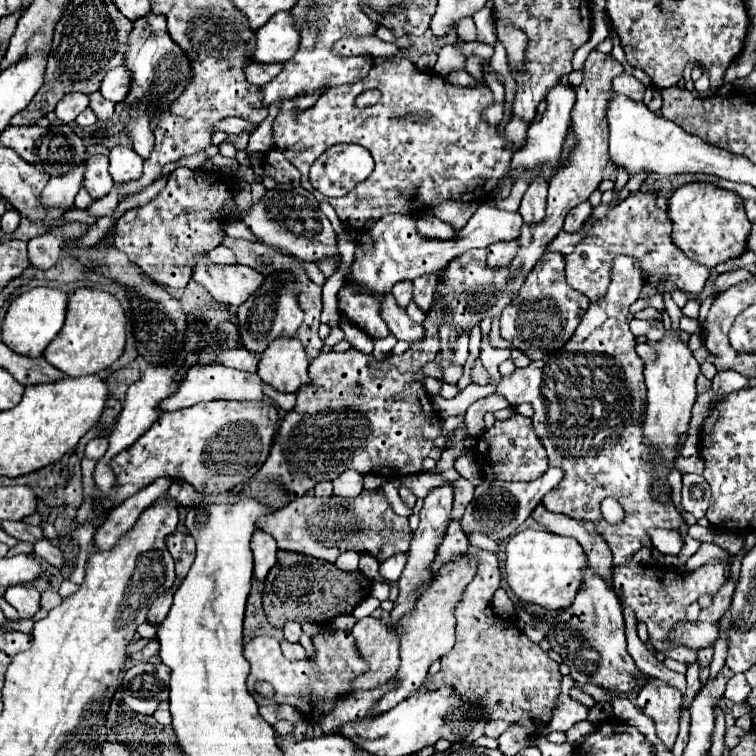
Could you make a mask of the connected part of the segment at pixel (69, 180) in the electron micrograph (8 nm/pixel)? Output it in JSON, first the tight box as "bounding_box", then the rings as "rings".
{"bounding_box":[40,166,84,210],"rings":[[[80,166],[78,170],[72,170],[64,176],[50,178],[46,188],[42,190],[40,206],[44,210],[72,208],[74,206],[74,196],[78,194],[78,190],[82,186],[82,178],[84,178],[84,166]]]}

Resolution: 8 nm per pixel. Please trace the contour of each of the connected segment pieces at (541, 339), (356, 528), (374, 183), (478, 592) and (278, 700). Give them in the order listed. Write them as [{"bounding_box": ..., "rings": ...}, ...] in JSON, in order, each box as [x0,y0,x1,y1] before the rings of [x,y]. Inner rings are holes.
[{"bounding_box":[500,250,590,360],"rings":[[[548,250],[542,256],[542,262],[538,262],[538,266],[534,268],[534,274],[526,278],[526,286],[522,286],[522,294],[518,302],[512,302],[504,308],[500,320],[500,334],[514,348],[522,350],[530,360],[540,360],[548,352],[560,350],[570,340],[588,304],[590,300],[582,292],[576,292],[566,284],[564,256],[560,252]]]},{"bounding_box":[262,490,412,562],"rings":[[[382,490],[366,492],[358,498],[342,500],[342,498],[316,498],[302,496],[292,500],[282,510],[276,510],[270,518],[264,518],[262,530],[268,532],[280,550],[298,552],[306,556],[314,556],[326,562],[336,562],[336,558],[344,550],[366,552],[376,560],[386,560],[396,552],[406,552],[412,540],[412,530],[408,526],[408,518],[396,516],[388,506]]]},{"bounding_box":[274,56,514,230],"rings":[[[394,56],[386,58],[372,66],[370,74],[362,78],[362,82],[356,82],[354,86],[334,86],[334,90],[328,90],[318,98],[318,102],[302,112],[302,114],[278,114],[274,120],[274,142],[276,148],[282,150],[282,154],[300,170],[302,174],[302,186],[310,190],[318,200],[326,200],[336,210],[338,218],[342,220],[344,228],[352,230],[368,230],[370,222],[376,222],[382,214],[394,214],[394,212],[408,212],[414,210],[426,210],[428,206],[434,206],[444,200],[460,200],[460,202],[481,202],[486,197],[480,197],[481,191],[490,194],[490,190],[504,178],[506,170],[510,168],[510,158],[514,154],[514,146],[500,134],[496,134],[496,128],[480,120],[480,112],[490,106],[490,90],[484,84],[478,86],[454,86],[446,78],[438,76],[434,70],[420,72],[414,68],[414,64],[408,58]],[[370,88],[378,88],[382,92],[382,98],[378,104],[368,108],[354,108],[354,98]],[[410,112],[426,112],[430,116],[428,122],[414,122],[414,120],[400,120],[398,116],[410,114]],[[334,144],[360,144],[366,150],[370,150],[376,166],[372,176],[368,176],[364,182],[360,182],[350,194],[342,198],[326,198],[320,192],[316,192],[308,180],[308,170],[312,162],[324,154]]]},{"bounding_box":[428,546,562,738],"rings":[[[468,546],[468,552],[476,562],[476,574],[464,588],[462,598],[454,610],[456,618],[456,644],[440,658],[442,668],[430,678],[428,688],[436,690],[442,684],[450,684],[468,702],[482,698],[488,712],[486,736],[498,738],[508,724],[520,722],[530,734],[538,734],[552,718],[556,696],[560,694],[562,674],[558,662],[552,660],[538,644],[530,642],[524,632],[518,632],[514,622],[502,620],[490,608],[494,592],[500,588],[500,566],[494,552]]]},{"bounding_box":[244,632,366,718],"rings":[[[332,632],[330,636],[316,636],[312,638],[316,656],[304,662],[290,662],[282,656],[280,642],[270,636],[252,638],[244,646],[244,658],[250,662],[250,676],[248,676],[248,690],[258,700],[258,704],[290,704],[298,708],[304,718],[320,718],[334,706],[334,702],[348,694],[350,680],[354,680],[362,670],[366,670],[366,662],[358,658],[358,650],[354,650],[354,638],[348,632]],[[256,682],[268,682],[274,688],[272,698],[264,698],[254,690]]]}]

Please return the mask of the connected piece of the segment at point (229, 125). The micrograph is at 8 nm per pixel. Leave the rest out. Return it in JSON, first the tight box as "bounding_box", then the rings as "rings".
{"bounding_box":[216,118,258,134],"rings":[[[226,118],[224,122],[218,122],[216,130],[222,130],[226,134],[240,134],[240,132],[254,132],[258,126],[254,122],[248,122],[244,118]]]}

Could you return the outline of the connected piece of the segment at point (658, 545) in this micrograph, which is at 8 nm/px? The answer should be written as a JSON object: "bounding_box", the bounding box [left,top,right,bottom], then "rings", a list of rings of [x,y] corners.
{"bounding_box":[650,530,684,556],"rings":[[[650,530],[650,538],[654,538],[652,544],[662,554],[676,556],[684,546],[684,542],[680,538],[680,532],[672,532],[672,530]]]}

